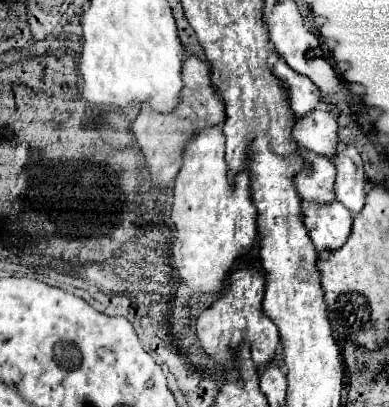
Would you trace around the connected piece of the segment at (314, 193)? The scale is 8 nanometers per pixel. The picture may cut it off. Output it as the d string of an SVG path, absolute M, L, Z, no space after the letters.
M298 148L298 154L304 158L304 168L294 176L298 194L306 202L330 202L334 200L332 184L336 168L330 158L322 154L312 154L304 148Z

